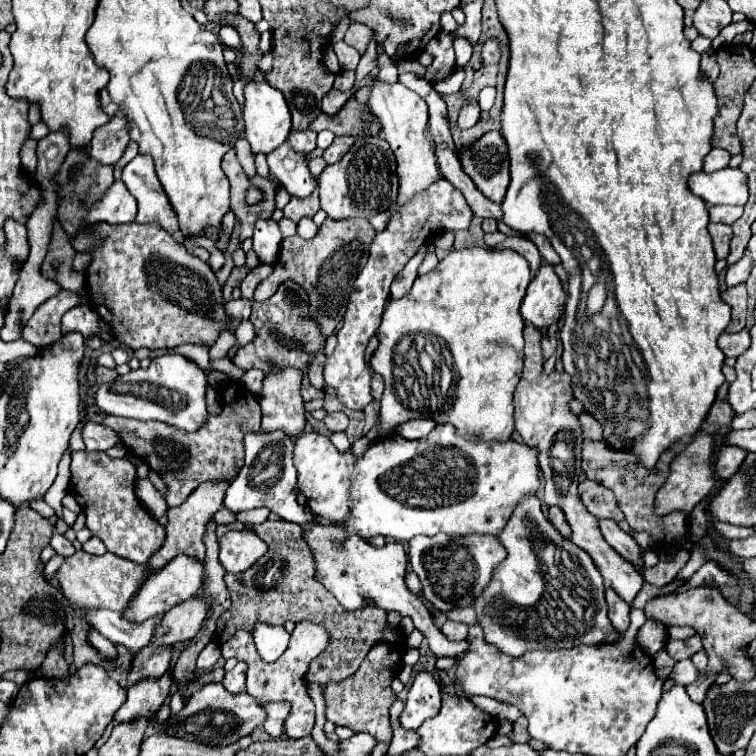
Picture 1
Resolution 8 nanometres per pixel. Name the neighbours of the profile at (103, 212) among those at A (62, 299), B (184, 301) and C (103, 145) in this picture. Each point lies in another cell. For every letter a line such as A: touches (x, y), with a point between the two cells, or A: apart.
A: apart
B: touches (104, 221)
C: apart

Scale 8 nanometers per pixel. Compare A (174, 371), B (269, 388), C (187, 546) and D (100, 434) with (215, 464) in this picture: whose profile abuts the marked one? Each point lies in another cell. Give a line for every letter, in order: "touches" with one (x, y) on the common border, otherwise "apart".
A: touches (159, 420)
B: touches (260, 410)
C: touches (196, 487)
D: touches (113, 430)

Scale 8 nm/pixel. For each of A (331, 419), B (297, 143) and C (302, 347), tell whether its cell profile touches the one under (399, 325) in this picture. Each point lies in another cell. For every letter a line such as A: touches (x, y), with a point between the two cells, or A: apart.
A: apart
B: apart
C: apart

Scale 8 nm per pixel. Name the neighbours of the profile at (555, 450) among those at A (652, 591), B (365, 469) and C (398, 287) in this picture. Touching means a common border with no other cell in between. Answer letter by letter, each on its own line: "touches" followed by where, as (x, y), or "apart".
A: touches (637, 593)
B: touches (532, 446)
C: apart

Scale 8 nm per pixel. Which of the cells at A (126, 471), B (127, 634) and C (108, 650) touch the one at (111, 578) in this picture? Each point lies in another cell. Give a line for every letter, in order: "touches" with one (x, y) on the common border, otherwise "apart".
A: touches (127, 558)
B: touches (98, 609)
C: touches (98, 650)

